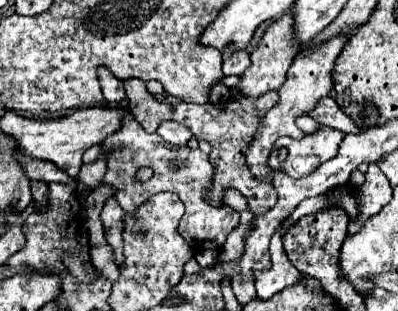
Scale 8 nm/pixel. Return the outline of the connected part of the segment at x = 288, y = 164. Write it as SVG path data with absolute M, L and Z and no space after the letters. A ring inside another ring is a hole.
M320 127L318 131L304 135L302 139L282 137L278 139L268 163L272 169L284 169L292 179L300 179L304 175L310 175L320 163L332 159L342 137L342 131L334 131L330 127ZM278 147L288 149L288 159L284 163L278 161Z

